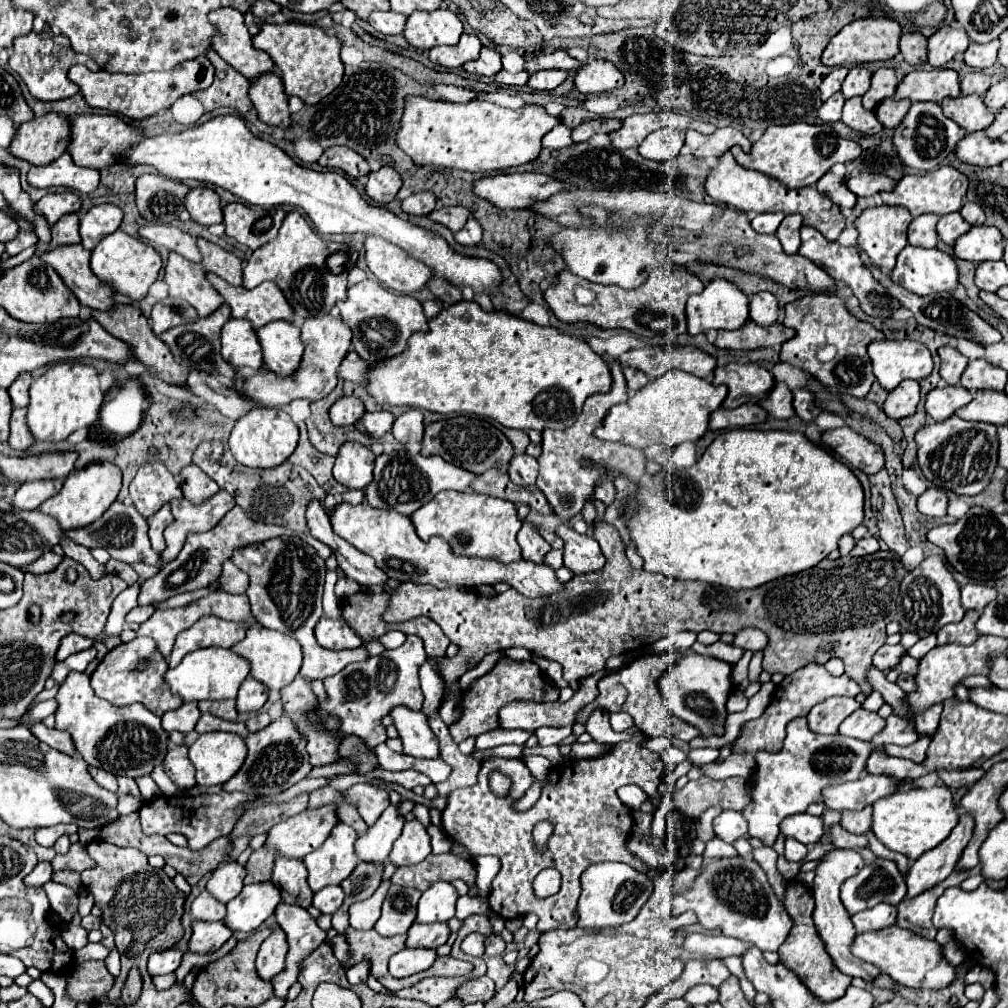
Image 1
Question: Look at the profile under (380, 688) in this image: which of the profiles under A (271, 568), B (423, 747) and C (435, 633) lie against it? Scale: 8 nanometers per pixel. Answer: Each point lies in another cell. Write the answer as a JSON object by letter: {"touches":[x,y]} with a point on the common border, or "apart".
{"A":{"touches":[346,666]},"B":{"touches":[405,707]},"C":{"touches":[422,642]}}

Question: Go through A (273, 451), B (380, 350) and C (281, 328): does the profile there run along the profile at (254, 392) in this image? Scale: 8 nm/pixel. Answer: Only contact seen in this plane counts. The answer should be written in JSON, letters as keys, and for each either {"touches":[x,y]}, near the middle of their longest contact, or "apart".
{"A":{"touches":[269,406]},"B":{"touches":[350,330]},"C":{"touches":[299,362]}}

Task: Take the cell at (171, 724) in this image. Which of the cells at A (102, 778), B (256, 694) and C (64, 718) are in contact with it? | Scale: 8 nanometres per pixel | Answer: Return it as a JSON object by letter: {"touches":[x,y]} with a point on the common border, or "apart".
{"A":"apart","B":"apart","C":{"touches":[162,726]}}

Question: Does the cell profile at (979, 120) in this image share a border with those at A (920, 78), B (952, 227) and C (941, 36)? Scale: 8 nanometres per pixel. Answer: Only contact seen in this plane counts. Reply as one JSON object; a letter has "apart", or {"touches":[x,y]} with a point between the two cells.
{"A":{"touches":[948,97]},"B":"apart","C":"apart"}

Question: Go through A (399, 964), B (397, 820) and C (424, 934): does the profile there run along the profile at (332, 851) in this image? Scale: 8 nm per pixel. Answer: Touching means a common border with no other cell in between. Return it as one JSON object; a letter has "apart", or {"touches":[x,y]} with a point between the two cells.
{"A":"apart","B":{"touches":[355,850]},"C":"apart"}

